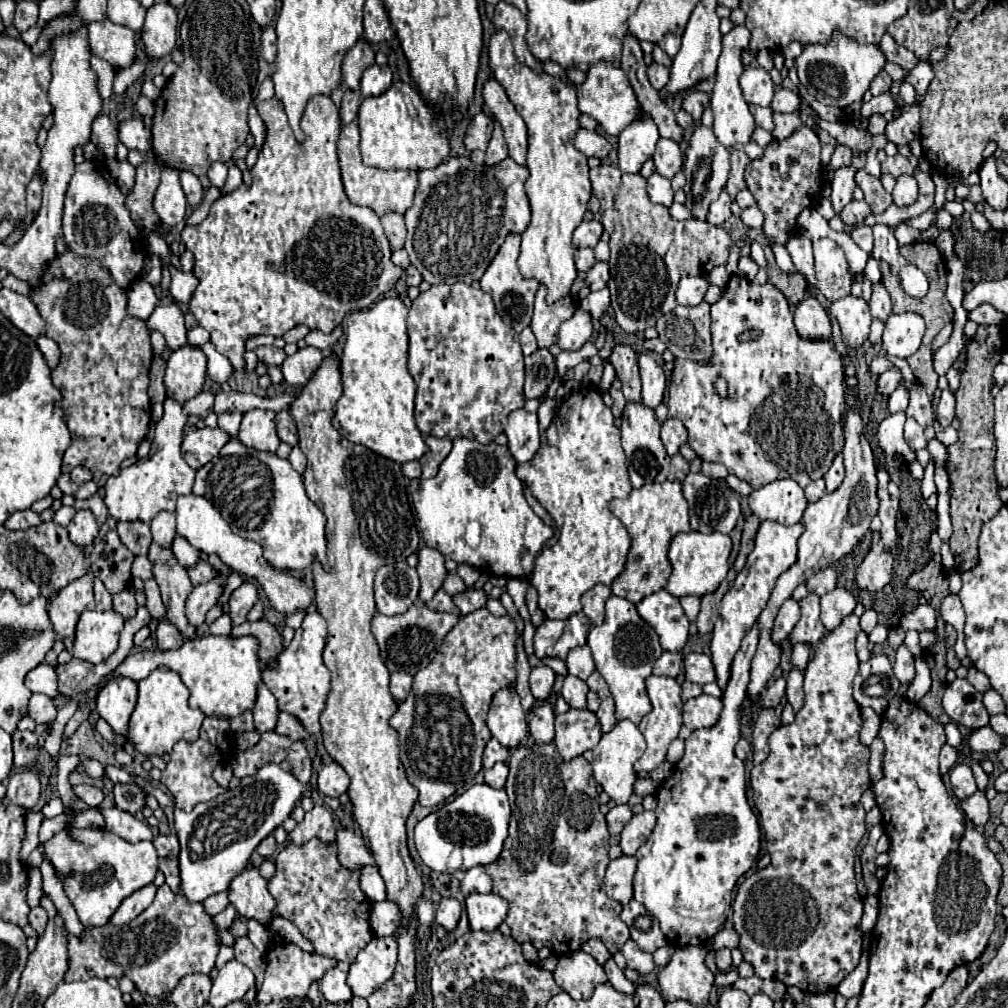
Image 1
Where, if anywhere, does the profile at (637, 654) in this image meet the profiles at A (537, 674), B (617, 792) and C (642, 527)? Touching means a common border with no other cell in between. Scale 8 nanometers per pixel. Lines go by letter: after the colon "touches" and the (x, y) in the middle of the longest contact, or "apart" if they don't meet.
A: apart
B: touches (629, 719)
C: touches (623, 598)

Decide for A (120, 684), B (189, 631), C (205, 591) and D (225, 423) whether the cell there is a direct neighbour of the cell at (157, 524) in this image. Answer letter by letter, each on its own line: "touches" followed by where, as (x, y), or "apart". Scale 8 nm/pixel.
A: apart
B: touches (161, 546)
C: apart
D: apart

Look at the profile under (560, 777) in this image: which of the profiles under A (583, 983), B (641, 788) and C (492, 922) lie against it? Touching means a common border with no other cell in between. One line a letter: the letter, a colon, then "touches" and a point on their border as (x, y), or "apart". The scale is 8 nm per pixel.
A: touches (569, 952)
B: apart
C: touches (504, 900)

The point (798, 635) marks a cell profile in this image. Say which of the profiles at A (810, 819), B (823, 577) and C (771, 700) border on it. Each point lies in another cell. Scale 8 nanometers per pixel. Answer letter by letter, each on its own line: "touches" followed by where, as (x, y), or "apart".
A: touches (820, 639)
B: touches (815, 593)
C: apart

